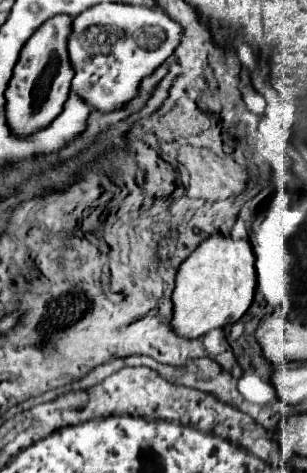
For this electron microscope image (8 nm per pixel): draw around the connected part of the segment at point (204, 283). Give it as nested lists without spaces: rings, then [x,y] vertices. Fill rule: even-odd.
[[[218,234],[202,242],[180,266],[174,288],[174,326],[182,336],[202,336],[242,318],[250,308],[256,290],[254,250],[248,238],[232,240]]]

